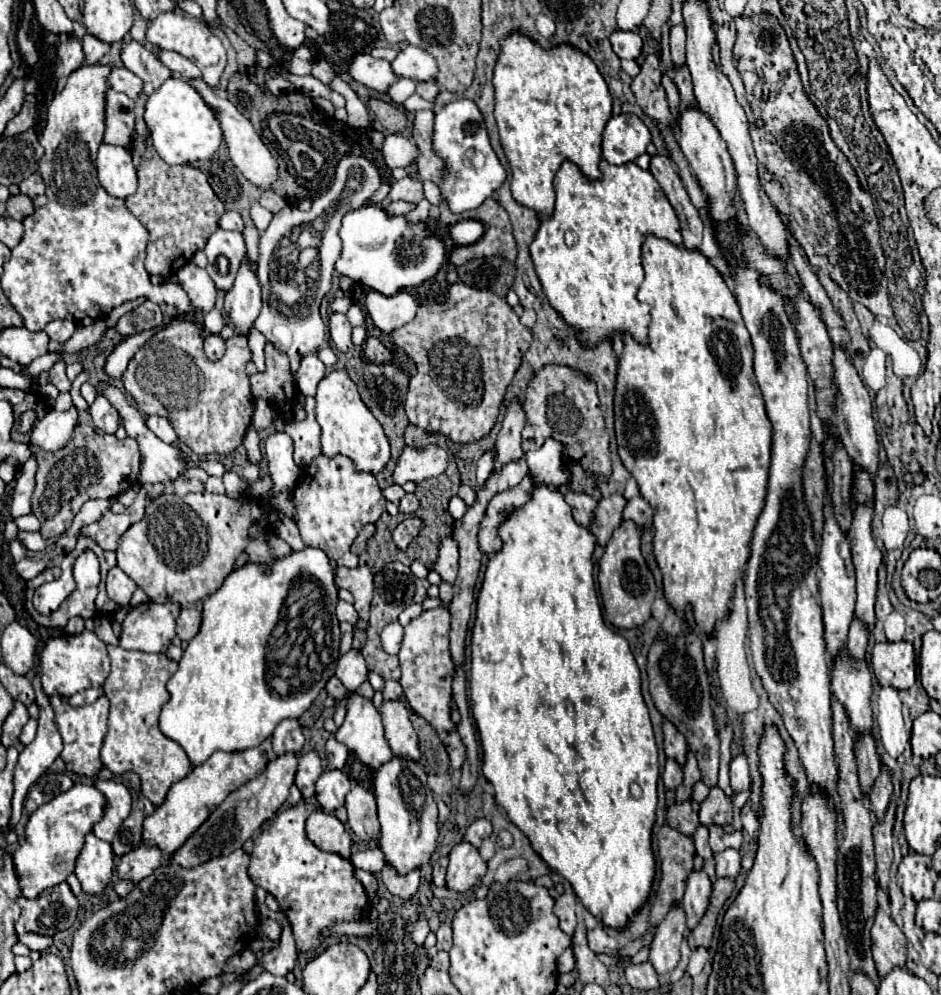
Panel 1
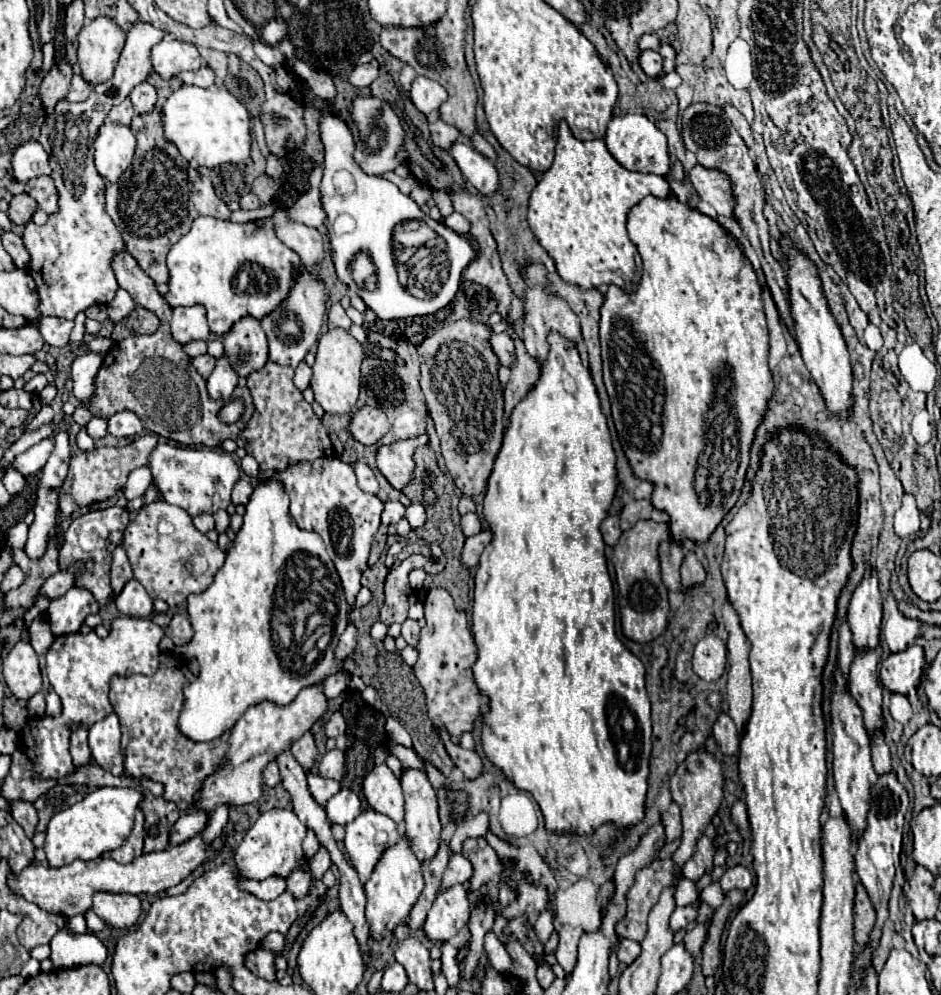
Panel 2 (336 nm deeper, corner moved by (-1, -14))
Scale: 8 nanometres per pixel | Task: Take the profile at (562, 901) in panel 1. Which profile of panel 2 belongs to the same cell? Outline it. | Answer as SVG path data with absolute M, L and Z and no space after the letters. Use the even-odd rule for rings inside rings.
M564 925L558 935L560 935L560 945L556 949L556 959L558 959L558 965L570 973L576 965L576 953L578 953L578 943L580 943L580 937L582 937L582 929L578 927L570 927L570 925Z

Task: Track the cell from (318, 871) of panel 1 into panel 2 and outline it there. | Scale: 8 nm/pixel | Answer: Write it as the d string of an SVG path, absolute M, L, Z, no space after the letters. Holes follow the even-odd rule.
M270 809L258 817L258 821L250 827L240 847L236 849L236 855L234 855L236 867L244 877L254 879L254 881L262 881L274 875L288 879L296 871L296 867L302 863L304 837L306 837L306 827L298 821L294 811Z

